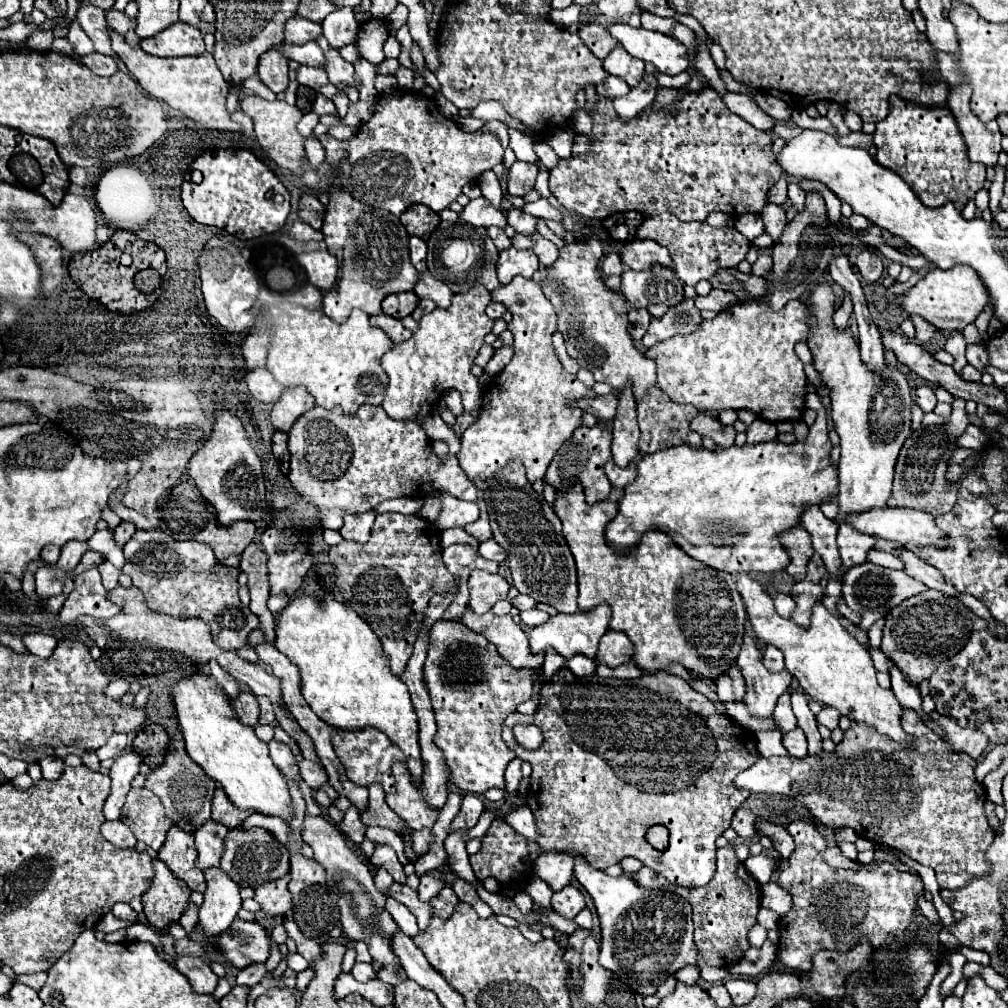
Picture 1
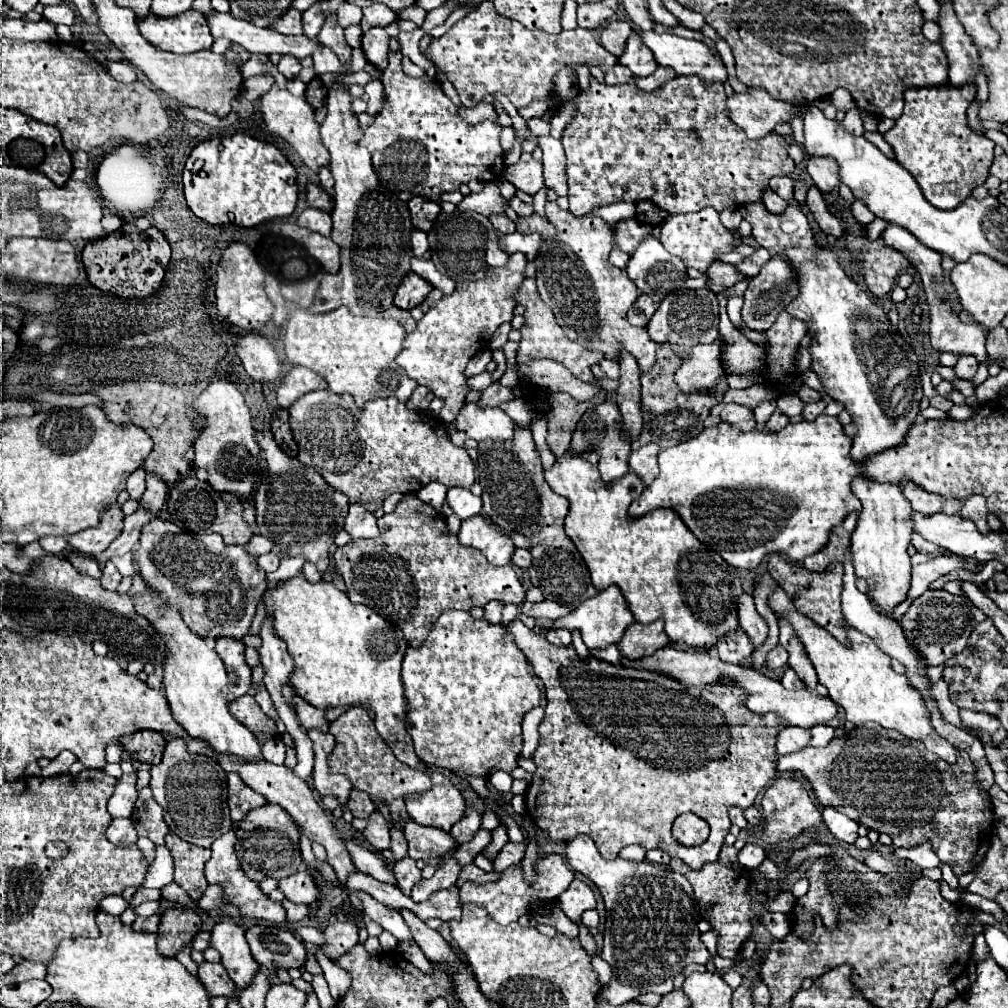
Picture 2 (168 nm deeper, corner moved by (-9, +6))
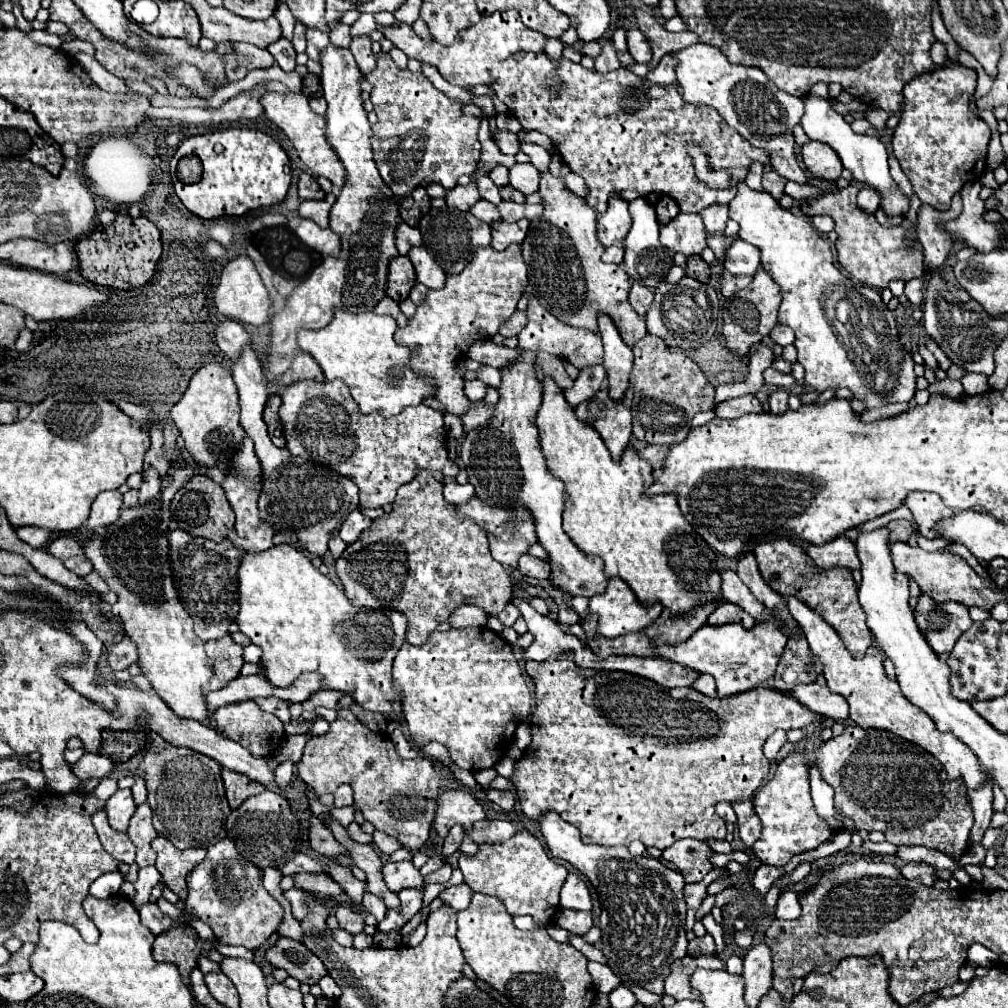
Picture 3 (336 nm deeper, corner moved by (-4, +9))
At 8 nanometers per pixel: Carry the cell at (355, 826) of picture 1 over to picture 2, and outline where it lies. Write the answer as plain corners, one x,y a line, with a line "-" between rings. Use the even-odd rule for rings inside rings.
375,810
375,812
369,816
369,826
367,826
367,830
363,832
363,836
369,840
371,846
375,846
377,852
383,852
383,850
387,850
387,848
391,846
389,824
387,824
387,820
383,818
381,812

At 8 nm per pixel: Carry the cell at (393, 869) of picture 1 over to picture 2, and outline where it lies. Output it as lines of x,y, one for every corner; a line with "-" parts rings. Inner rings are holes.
409,856
403,858
401,862
389,866
389,870
393,872
393,876
397,880
397,886
403,890
405,896
409,896
411,888
421,880
421,870
415,866
415,860
411,860

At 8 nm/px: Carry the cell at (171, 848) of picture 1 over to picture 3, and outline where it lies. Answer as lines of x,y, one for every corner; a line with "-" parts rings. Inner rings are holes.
158,835
152,841
152,847
158,853
156,869
162,873
162,881
168,885
168,889
172,889
184,901
186,895
188,895
186,877
198,863
204,861
206,849
184,849
184,851
178,851
172,845
172,841
162,837
162,835

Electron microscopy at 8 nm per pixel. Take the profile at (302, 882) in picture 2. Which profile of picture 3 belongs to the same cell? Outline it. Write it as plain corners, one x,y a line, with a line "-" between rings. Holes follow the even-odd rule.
298,873
292,877
294,879
294,887
296,889
302,889
318,899
324,899
324,897
336,897
342,893
340,885
332,881
332,877
328,873
324,875
312,875
312,873

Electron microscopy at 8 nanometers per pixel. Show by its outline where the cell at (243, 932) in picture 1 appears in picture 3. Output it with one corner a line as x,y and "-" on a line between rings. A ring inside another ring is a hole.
280,937
272,947
264,949
264,959
272,967
280,967
288,971
290,977
308,985
318,983
318,979
326,975
322,961
312,955
302,943
296,943
288,937

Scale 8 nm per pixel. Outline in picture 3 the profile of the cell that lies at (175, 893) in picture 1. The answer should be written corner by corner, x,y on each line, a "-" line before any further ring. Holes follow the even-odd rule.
174,925
156,937
152,955
156,961
174,963
182,979
188,983
188,975
192,967
196,967
196,957
200,955
200,951
202,951
202,939
194,931
194,927

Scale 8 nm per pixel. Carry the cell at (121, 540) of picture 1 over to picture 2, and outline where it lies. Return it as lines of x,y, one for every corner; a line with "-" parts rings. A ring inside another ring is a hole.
147,474
147,490
145,490
141,502
145,502
145,508
159,512
163,508
167,490
169,490
169,486
161,478
157,478
157,474

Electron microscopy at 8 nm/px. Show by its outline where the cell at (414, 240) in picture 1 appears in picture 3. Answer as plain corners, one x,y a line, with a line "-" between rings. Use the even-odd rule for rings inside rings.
400,223
400,229
396,231
396,247
400,255
408,255
412,247
420,247
420,245
422,245
420,231
414,227
408,227
406,223

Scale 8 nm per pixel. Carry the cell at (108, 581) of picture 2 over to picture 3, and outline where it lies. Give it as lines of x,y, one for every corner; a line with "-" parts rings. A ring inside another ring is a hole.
92,571
90,575
86,575
86,577
84,577
84,581
86,581
86,583
88,583
88,585
98,593
98,595
108,591
108,585
102,581
102,577
100,577
100,575
96,575
96,571

